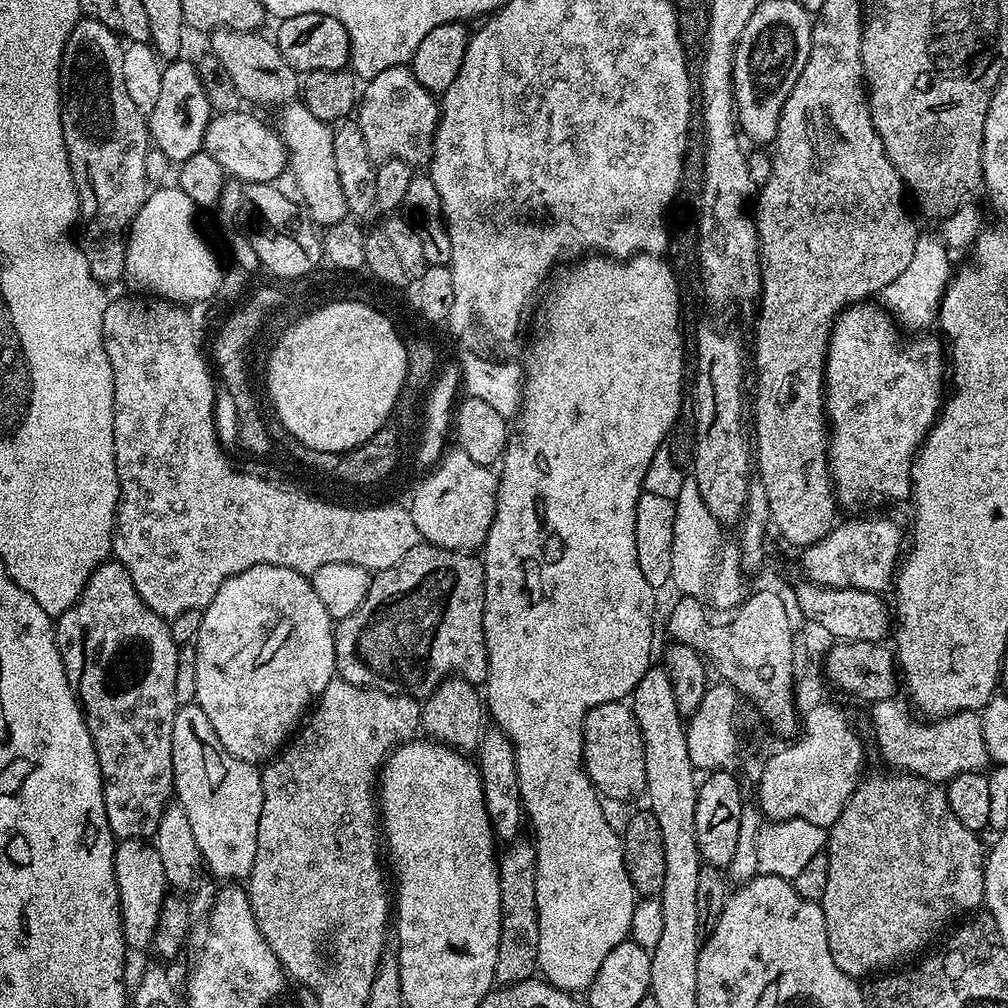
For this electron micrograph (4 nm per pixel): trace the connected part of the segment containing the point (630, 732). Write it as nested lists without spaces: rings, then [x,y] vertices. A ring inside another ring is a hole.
[[[592,708],[584,719],[584,772],[601,797],[632,800],[646,789],[644,743],[631,710],[615,716],[612,710]]]

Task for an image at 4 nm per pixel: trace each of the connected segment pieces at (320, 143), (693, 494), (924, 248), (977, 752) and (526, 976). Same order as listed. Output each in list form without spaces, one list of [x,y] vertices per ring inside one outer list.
[[[303,102],[285,104],[279,112],[280,117],[274,121],[274,127],[288,151],[290,176],[292,172],[296,179],[296,188],[300,191],[299,199],[306,205],[307,215],[313,225],[329,226],[349,219],[346,198],[342,198],[342,185],[338,183],[338,170],[334,170],[333,125],[327,120],[314,118],[314,114],[310,114]]]
[[[685,479],[675,503],[671,587],[676,587],[680,596],[693,596],[694,599],[709,605],[712,603],[716,608],[735,609],[746,595],[746,576],[740,566],[737,541],[728,540],[727,534],[724,533],[727,532],[725,525],[721,524],[718,518],[714,518],[710,510],[706,510],[706,502],[702,502],[702,494],[698,494],[696,480]]]
[[[917,235],[914,256],[910,258],[906,270],[902,270],[902,274],[898,274],[898,278],[894,278],[894,282],[890,282],[890,286],[886,286],[882,293],[883,307],[904,330],[928,330],[931,329],[928,328],[931,324],[933,327],[940,310],[940,300],[944,297],[944,291],[954,271],[954,264],[948,261],[950,252],[944,241],[932,236]]]
[[[896,698],[879,701],[877,708],[880,709],[872,716],[873,726],[880,731],[880,752],[888,763],[885,765],[944,786],[958,774],[979,772],[985,767],[983,764],[989,763],[988,751],[984,748],[980,733],[980,718],[975,711],[956,712],[952,716],[929,722],[917,718],[907,703],[899,704],[898,701]]]
[[[517,838],[507,845],[508,852],[498,856],[500,866],[500,937],[498,938],[498,958],[494,962],[494,980],[497,985],[517,984],[533,979],[538,969],[538,898],[536,897],[536,845],[531,839]]]

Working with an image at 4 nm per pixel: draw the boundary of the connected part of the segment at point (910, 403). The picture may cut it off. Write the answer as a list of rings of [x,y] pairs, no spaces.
[[[861,302],[850,304],[832,321],[832,333],[828,335],[828,353],[824,359],[824,411],[826,424],[830,429],[826,451],[828,453],[828,474],[832,477],[834,495],[841,505],[852,508],[855,504],[880,504],[883,500],[909,499],[912,491],[912,461],[928,431],[936,423],[937,416],[946,399],[946,348],[941,337],[932,334],[916,334],[913,340],[900,340],[901,329],[894,323],[893,317],[879,303]]]

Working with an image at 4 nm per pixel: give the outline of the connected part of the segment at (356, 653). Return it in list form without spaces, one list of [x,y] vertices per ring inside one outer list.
[[[427,542],[416,544],[414,546],[414,550],[410,550],[410,554],[406,554],[406,558],[402,558],[394,566],[379,569],[379,571],[377,571],[375,575],[371,577],[368,586],[368,593],[362,602],[362,606],[358,606],[358,610],[354,614],[347,616],[345,620],[339,621],[339,623],[335,625],[334,631],[336,633],[336,637],[334,638],[336,676],[339,677],[339,679],[350,682],[354,686],[362,686],[363,688],[377,688],[386,694],[394,694],[395,696],[413,696],[415,700],[423,701],[434,691],[434,689],[438,687],[438,685],[441,684],[443,680],[447,680],[455,675],[461,676],[463,680],[469,680],[471,684],[475,684],[477,686],[483,685],[488,678],[488,651],[486,650],[486,638],[484,637],[484,561],[479,555],[473,554],[472,552],[455,552],[449,548],[439,548],[438,546],[434,546],[433,544]]]

